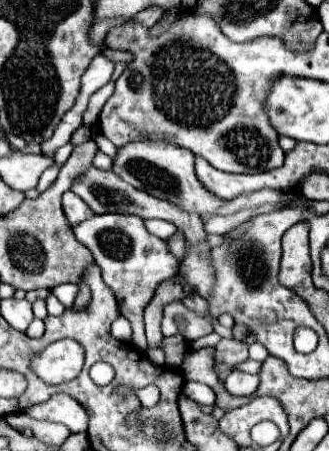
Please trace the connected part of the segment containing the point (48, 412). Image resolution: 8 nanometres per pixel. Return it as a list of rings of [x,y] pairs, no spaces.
[[[54,394],[48,402],[34,404],[32,408],[28,408],[26,414],[36,420],[64,424],[64,426],[68,426],[70,432],[88,430],[88,414],[80,406],[80,402],[68,394]]]

